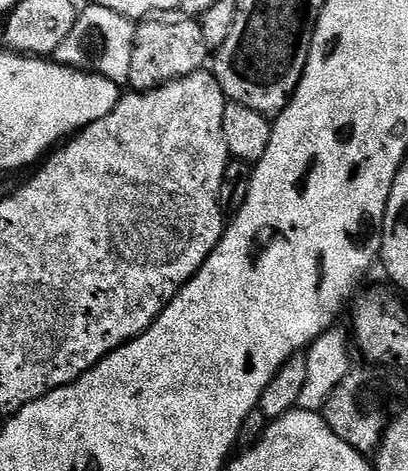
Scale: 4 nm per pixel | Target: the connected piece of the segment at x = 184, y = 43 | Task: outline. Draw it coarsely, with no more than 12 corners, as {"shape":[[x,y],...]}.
{"shape":[[197,21],[137,23],[128,83],[155,90],[207,65]]}

